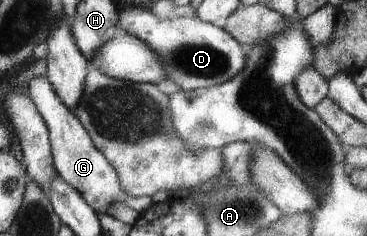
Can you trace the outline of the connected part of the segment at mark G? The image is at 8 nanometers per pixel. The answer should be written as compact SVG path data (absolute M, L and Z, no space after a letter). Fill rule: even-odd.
M46 77L29 79L27 81L27 93L29 93L29 99L35 105L37 113L43 119L43 123L47 126L52 164L56 173L61 176L65 183L69 183L75 191L81 193L83 201L95 213L103 213L103 215L109 216L107 209L109 209L109 205L115 205L115 203L123 203L125 207L129 207L129 209L138 213L151 205L152 200L147 195L137 197L125 195L121 185L119 185L115 169L109 165L109 162L93 145L87 131L83 129L75 114L63 105L63 101L59 101L55 89L51 89L51 83L47 81Z

